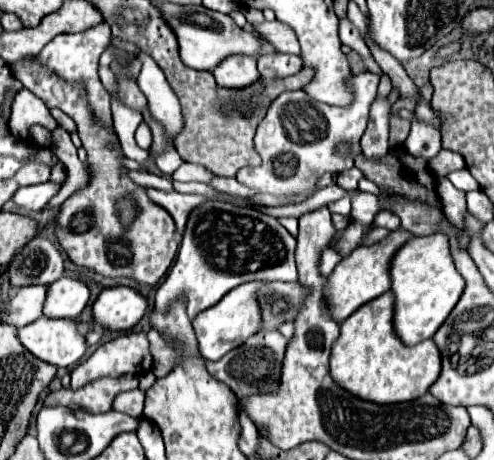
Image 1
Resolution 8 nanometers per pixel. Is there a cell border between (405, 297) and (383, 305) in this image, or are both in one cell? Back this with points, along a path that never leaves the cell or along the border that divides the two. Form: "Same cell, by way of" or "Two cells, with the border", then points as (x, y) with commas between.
Two cells, with the border (391, 290), (395, 294), (394, 328), (397, 330), (398, 336), (411, 347), (424, 340), (433, 339)

